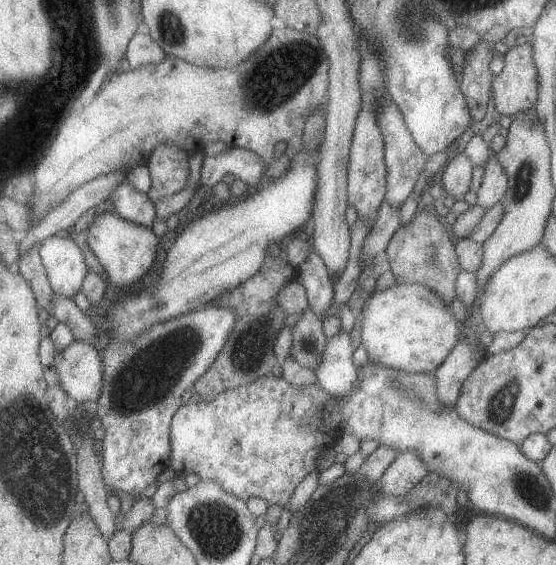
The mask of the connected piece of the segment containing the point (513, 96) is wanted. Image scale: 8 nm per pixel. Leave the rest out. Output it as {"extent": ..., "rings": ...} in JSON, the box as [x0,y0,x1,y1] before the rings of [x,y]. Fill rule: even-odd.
{"extent":[493,42,539,117],"rings":[[[531,42],[515,45],[505,55],[505,67],[498,76],[493,76],[493,102],[497,112],[501,115],[513,117],[525,110],[533,110],[536,107],[539,94],[539,70],[535,66],[535,54],[531,48]]]}

